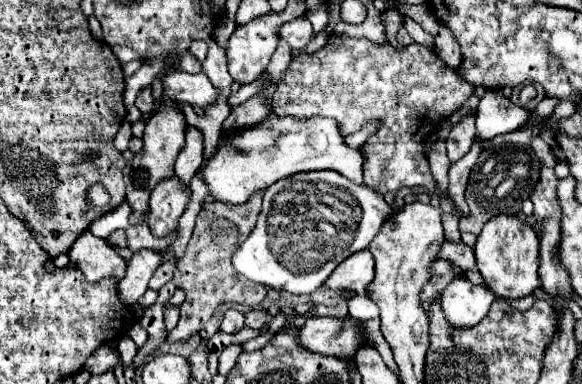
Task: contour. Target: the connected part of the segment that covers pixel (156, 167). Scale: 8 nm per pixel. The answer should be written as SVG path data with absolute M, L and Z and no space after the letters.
M163 98L163 106L159 108L159 112L149 118L145 132L143 132L143 150L135 154L135 158L131 162L127 162L127 166L123 168L123 176L125 176L125 186L127 186L127 204L131 206L131 214L129 214L129 222L131 224L143 224L143 216L147 214L147 200L151 190L165 178L171 178L173 174L173 164L175 158L179 154L179 148L183 148L183 140L185 140L185 116L183 112L177 108L177 104L173 100Z

